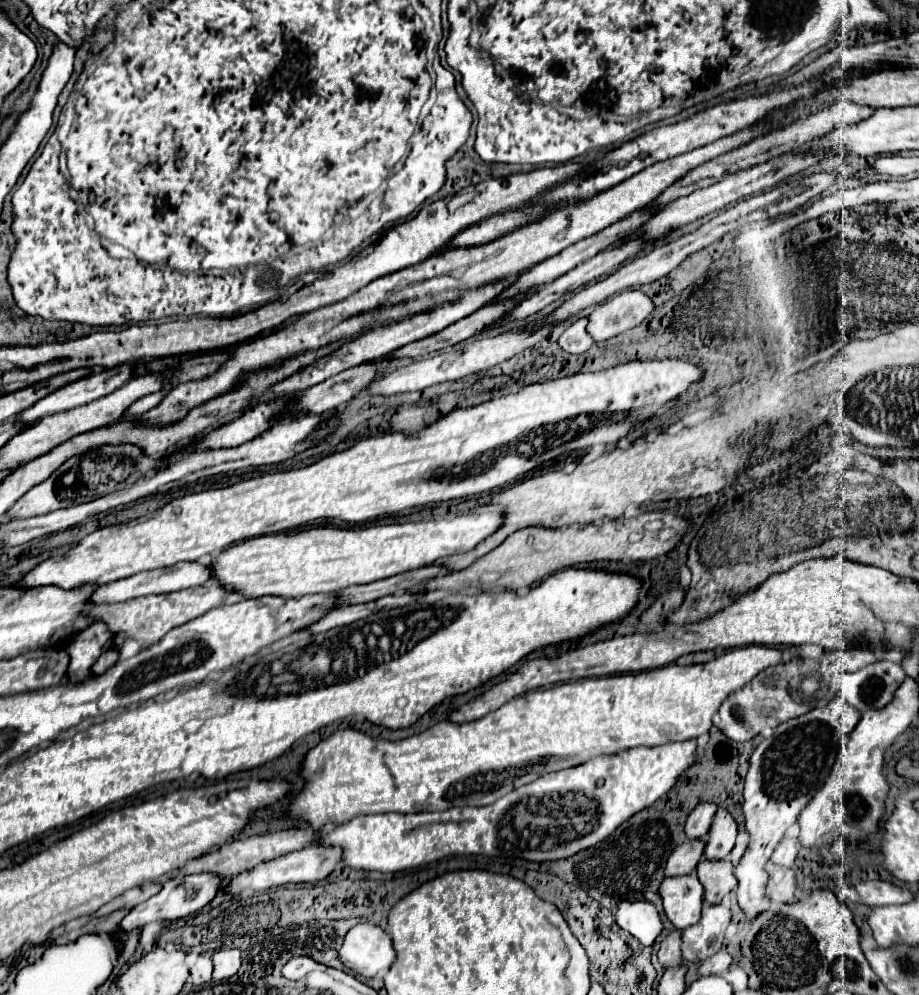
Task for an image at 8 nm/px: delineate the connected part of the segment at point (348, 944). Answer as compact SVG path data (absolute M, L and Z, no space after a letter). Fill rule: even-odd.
M357 924L345 934L339 960L355 974L373 978L391 968L395 962L395 950L383 928L373 924Z

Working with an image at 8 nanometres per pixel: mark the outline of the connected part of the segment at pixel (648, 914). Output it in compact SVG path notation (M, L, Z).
M619 902L615 908L615 922L619 928L631 932L643 946L653 946L655 938L663 930L659 914L653 904L641 902Z

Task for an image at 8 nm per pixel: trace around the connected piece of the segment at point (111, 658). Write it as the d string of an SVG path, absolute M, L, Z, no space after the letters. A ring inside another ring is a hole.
M109 648L109 650L105 650L101 656L99 656L99 660L95 662L95 666L93 666L93 672L99 676L99 674L103 674L105 670L109 670L115 662L117 662L117 658L119 658L119 652L115 650L115 648Z

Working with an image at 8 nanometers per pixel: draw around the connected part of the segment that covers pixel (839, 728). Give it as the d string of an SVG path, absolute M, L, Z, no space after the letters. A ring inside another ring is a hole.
M837 698L837 700L827 702L825 706L813 708L811 712L807 712L799 718L783 722L781 726L775 728L773 736L763 740L755 748L755 752L751 754L749 772L747 772L745 788L743 788L743 814L745 814L745 830L749 832L749 844L747 844L747 850L741 858L741 862L735 866L735 878L739 882L737 884L737 900L739 900L739 906L745 910L747 918L753 918L759 912L769 910L769 906L771 906L769 900L785 904L785 902L793 902L799 898L797 884L795 884L795 872L785 868L785 866L775 866L767 860L773 854L779 840L783 838L785 830L797 822L799 812L807 806L807 802L817 792L817 788L823 786L823 782L825 782L825 778L827 778L827 774L835 762L835 756L839 752L839 740L847 740L851 730L857 726L859 718L861 718L861 714L857 708L849 706L843 698Z

